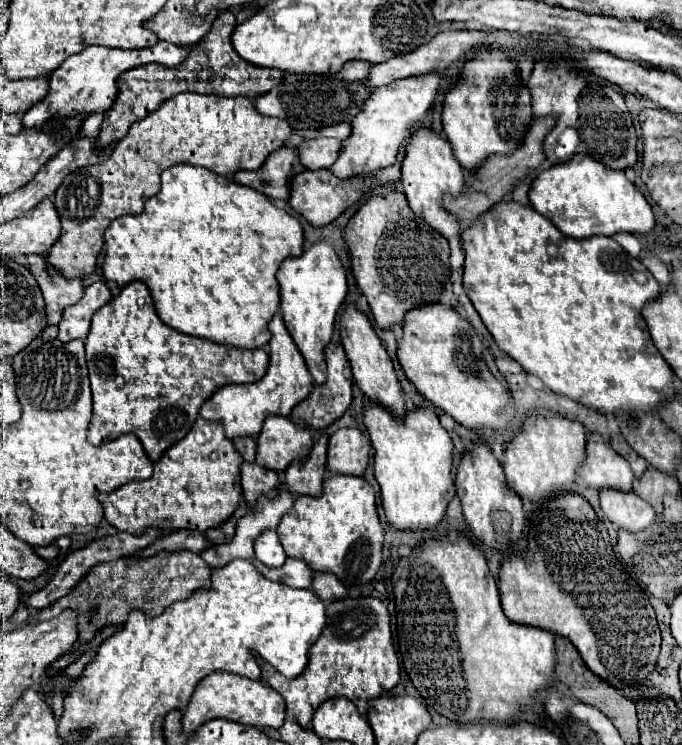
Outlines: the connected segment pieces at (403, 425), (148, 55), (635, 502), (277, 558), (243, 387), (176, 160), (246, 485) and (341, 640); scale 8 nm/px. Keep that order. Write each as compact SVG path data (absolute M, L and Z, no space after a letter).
M368 406L364 410L364 424L368 428L372 446L376 450L374 454L374 476L380 484L382 494L382 508L386 514L386 520L396 530L428 530L436 528L440 520L446 514L446 508L450 500L456 494L454 480L452 480L452 438L448 432L440 426L436 412L416 408L414 412L406 412L406 418L394 418L388 410L382 410L380 406Z
M158 40L156 46L140 48L140 50L122 50L122 48L106 48L106 46L86 46L82 52L68 56L52 74L50 74L50 90L42 102L36 102L22 118L24 128L42 126L46 118L52 114L90 114L94 110L108 110L118 96L118 76L130 68L158 62L164 66L178 66L190 54L188 46L170 44Z
M602 490L600 506L606 518L618 528L626 532L642 532L656 522L656 512L652 506L638 498L634 492L622 494L620 490Z
M268 530L268 534L262 534L262 538L254 542L254 552L256 552L256 558L268 568L280 568L288 558L278 540L276 530Z
M274 314L268 322L268 328L272 332L270 346L270 366L262 380L252 384L226 384L222 386L212 398L208 398L200 410L200 416L212 422L218 422L228 438L234 436L258 436L262 422L268 414L282 414L288 416L290 410L306 398L306 392L310 392L312 376L304 364L304 358L300 358L300 350L296 348L292 336L288 334L284 320L280 314Z
M180 92L174 98L166 100L158 110L154 110L144 120L138 120L130 126L128 134L118 142L108 160L94 166L82 166L70 172L60 188L54 194L56 210L62 220L62 234L48 252L48 262L62 270L66 278L84 278L96 266L96 256L104 244L104 230L110 222L122 214L140 214L146 198L158 194L160 190L160 172L174 164L192 164L208 168L220 176L232 176L238 170L258 170L264 160L286 144L292 128L282 118L264 116L256 110L254 102L246 96L214 96L214 94L196 94Z
M242 462L242 490L250 506L254 504L254 498L258 498L258 494L270 494L270 490L274 490L278 482L280 480L274 470L264 468L256 462Z
M342 598L332 602L326 614L326 628L310 648L310 666L306 666L300 676L288 680L268 662L260 662L262 680L284 696L286 712L294 716L302 728L308 728L312 714L328 698L348 698L362 714L368 714L370 700L382 696L382 692L392 690L400 682L400 664L392 644L386 604L376 598Z

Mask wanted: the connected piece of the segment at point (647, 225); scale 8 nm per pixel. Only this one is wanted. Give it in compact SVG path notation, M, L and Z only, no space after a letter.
M576 154L570 162L564 162L564 164L558 164L558 166L552 166L552 168L540 172L534 178L534 182L530 184L528 196L530 196L530 206L538 214L548 218L562 234L576 238L576 240L584 240L584 238L592 238L592 236L614 236L620 232L648 234L654 228L654 214L652 214L650 204L634 188L634 184L628 182L624 172L610 170L608 166L602 166L600 162L594 162L592 158L582 158L580 154Z

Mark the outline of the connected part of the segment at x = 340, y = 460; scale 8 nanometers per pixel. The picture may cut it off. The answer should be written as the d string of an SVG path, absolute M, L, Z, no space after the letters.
M340 428L328 442L328 470L362 476L370 460L370 440L358 428Z

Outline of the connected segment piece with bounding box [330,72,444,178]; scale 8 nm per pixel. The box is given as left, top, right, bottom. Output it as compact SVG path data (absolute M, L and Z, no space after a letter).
M430 72L422 76L410 76L382 88L374 88L370 98L362 104L360 114L352 120L352 134L348 140L342 142L342 154L334 162L330 172L338 178L350 178L392 166L400 148L408 146L412 132L428 114L442 80L444 78L440 74Z

